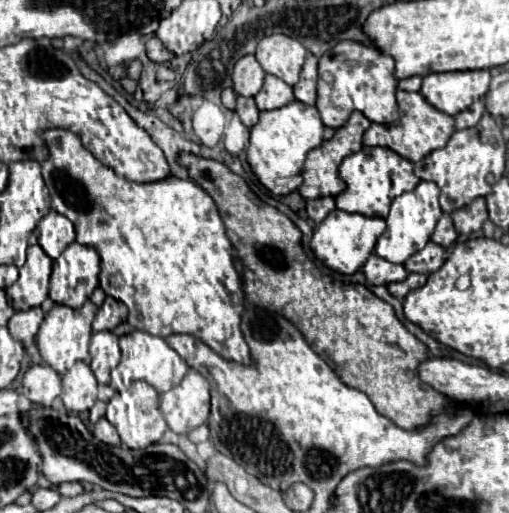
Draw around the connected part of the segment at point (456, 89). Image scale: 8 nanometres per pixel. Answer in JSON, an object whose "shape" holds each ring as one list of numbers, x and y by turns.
{"shape":[[448,71,430,73,422,81,420,93,438,111,456,115,482,99,490,87,490,71]]}

